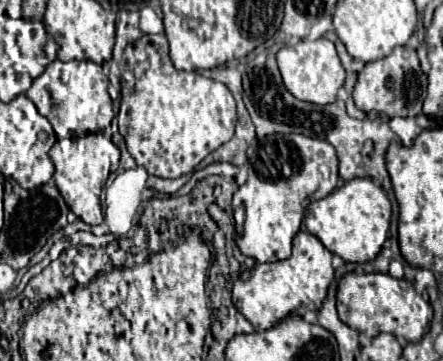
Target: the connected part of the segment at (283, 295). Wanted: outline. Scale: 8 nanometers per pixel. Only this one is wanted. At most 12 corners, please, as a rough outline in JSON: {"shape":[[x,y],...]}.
{"shape":[[294,236],[290,258],[240,272],[232,302],[256,330],[318,312],[332,252]]}

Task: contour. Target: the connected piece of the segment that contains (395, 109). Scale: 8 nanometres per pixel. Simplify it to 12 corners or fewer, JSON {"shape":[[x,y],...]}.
{"shape":[[398,46],[368,62],[354,86],[366,114],[418,116],[426,74]]}

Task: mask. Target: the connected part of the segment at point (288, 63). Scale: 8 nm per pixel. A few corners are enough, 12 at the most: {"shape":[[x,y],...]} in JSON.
{"shape":[[300,40],[276,54],[284,86],[332,104],[344,68],[330,40]]}

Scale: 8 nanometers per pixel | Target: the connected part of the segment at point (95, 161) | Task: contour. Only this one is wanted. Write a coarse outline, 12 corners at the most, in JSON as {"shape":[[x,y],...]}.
{"shape":[[104,134],[58,140],[56,188],[90,226],[120,150]]}

